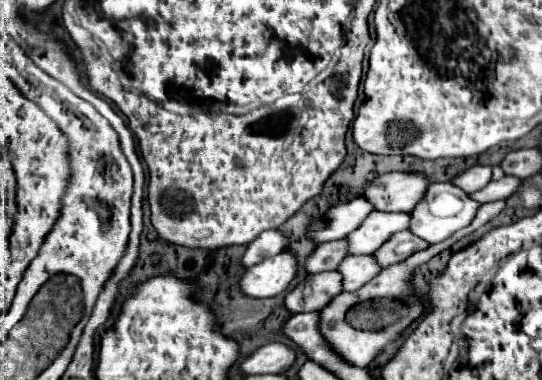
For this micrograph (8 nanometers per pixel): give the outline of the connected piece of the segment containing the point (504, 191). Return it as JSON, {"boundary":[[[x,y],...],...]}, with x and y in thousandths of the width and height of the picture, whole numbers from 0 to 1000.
{"boundary":[[[928,466],[921,476],[906,476],[899,482],[899,492],[876,503],[876,513],[865,513],[869,524],[876,524],[880,534],[902,534],[902,529],[917,529],[917,524],[939,524],[961,487],[961,471],[954,466]]]}

